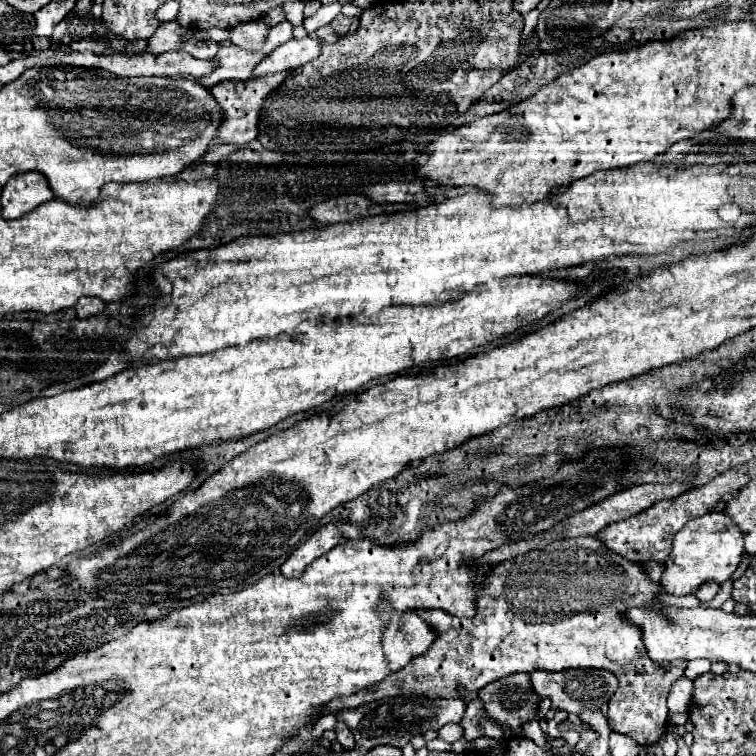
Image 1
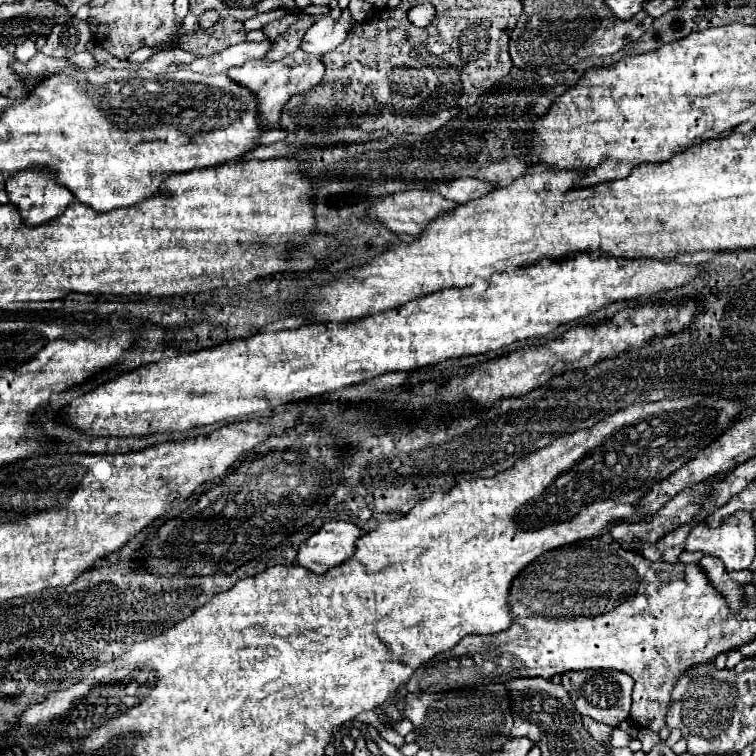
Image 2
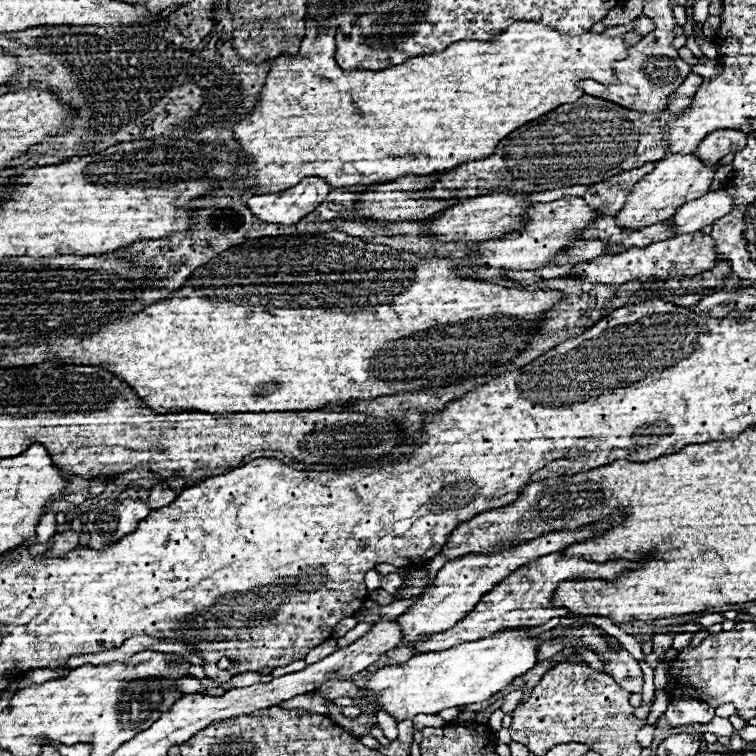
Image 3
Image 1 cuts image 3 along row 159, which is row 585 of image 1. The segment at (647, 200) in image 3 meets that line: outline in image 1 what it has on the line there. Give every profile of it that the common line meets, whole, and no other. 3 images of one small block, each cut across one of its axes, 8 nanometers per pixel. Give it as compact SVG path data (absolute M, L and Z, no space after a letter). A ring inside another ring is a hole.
M710 512L706 516L690 520L674 536L674 546L670 558L666 560L666 570L660 582L668 594L674 596L692 594L706 580L714 580L714 582L728 580L738 568L742 554L744 554L744 542L738 524L734 524L734 520L724 512Z

